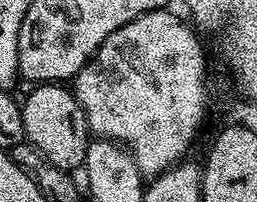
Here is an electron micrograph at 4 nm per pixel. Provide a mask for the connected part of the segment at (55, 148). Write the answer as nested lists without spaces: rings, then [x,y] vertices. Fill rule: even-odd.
[[[40,83],[29,89],[32,90],[29,91],[28,98],[23,98],[20,106],[24,141],[50,163],[54,163],[54,167],[79,170],[84,163],[90,130],[75,92],[60,83]]]

